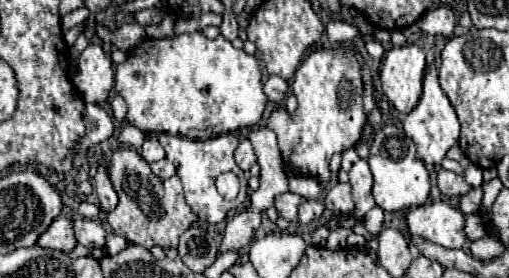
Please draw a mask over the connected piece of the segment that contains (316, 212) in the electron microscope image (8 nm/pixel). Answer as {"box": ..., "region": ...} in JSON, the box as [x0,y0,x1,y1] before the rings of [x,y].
{"box":[298,199,324,223],"region":[[[306,199],[298,207],[298,221],[300,223],[312,223],[312,221],[316,221],[316,219],[322,217],[322,211],[324,211],[324,205],[320,201]]]}

